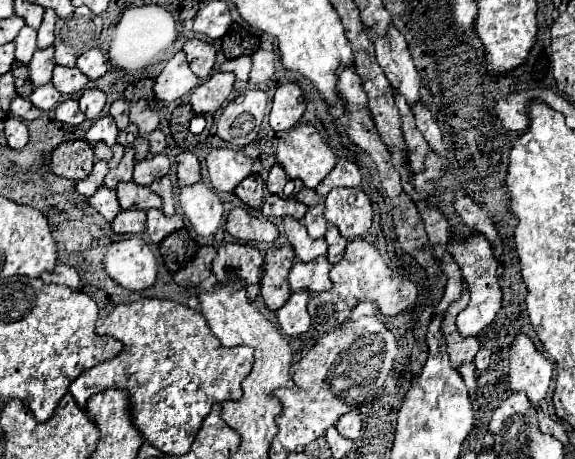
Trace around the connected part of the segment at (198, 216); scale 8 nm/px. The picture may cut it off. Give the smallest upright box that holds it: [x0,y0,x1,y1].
[180,183,222,235]

